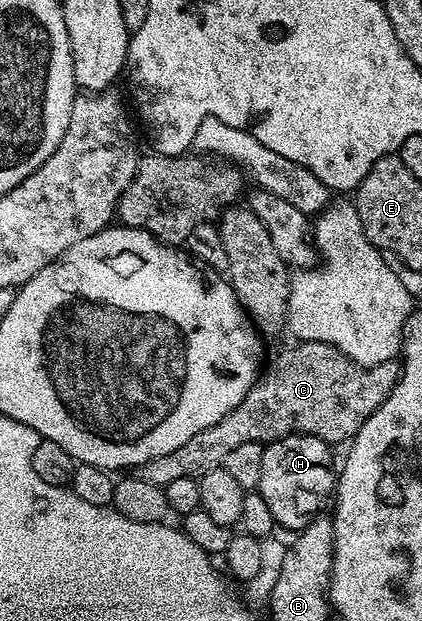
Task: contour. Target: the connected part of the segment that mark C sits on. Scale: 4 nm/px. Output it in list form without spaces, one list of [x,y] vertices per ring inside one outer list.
[[[303,341],[293,346],[295,346],[294,349],[283,350],[274,359],[269,374],[266,377],[265,374],[258,376],[257,382],[249,388],[243,401],[223,420],[215,423],[215,427],[207,427],[207,431],[199,431],[199,435],[187,439],[187,443],[183,443],[183,447],[179,447],[167,455],[147,459],[147,463],[136,466],[135,475],[139,479],[143,479],[143,483],[155,483],[162,487],[180,477],[199,479],[203,475],[207,475],[207,471],[222,468],[229,452],[234,447],[239,447],[239,443],[251,443],[252,441],[268,443],[290,437],[292,433],[306,433],[312,437],[318,437],[329,442],[333,447],[337,447],[340,441],[342,443],[352,441],[359,431],[359,427],[363,427],[366,419],[384,403],[387,395],[391,395],[397,382],[398,362],[392,360],[379,366],[365,368],[355,364],[345,354],[327,343]]]

